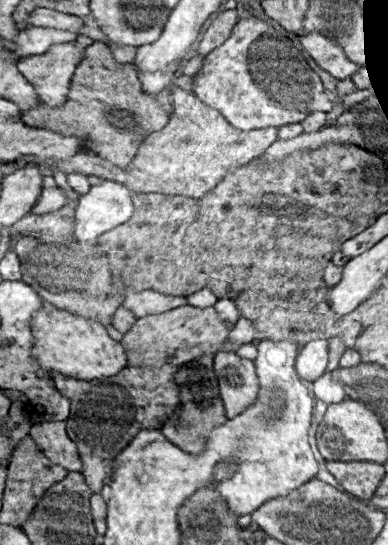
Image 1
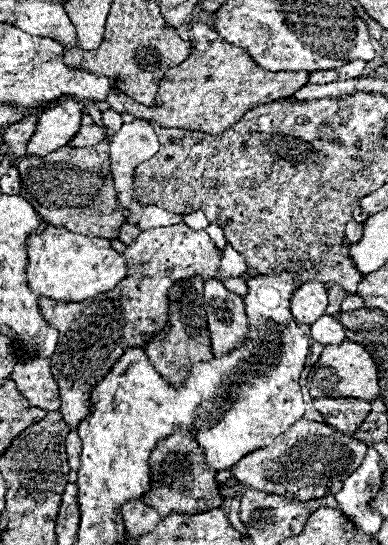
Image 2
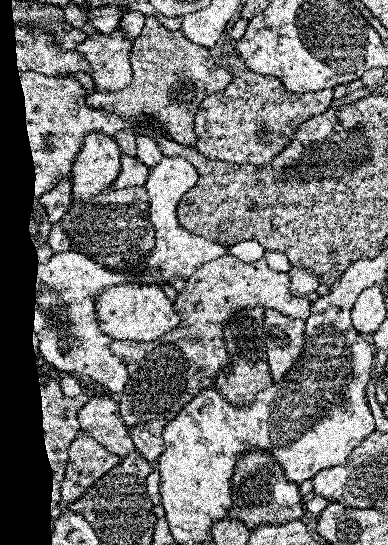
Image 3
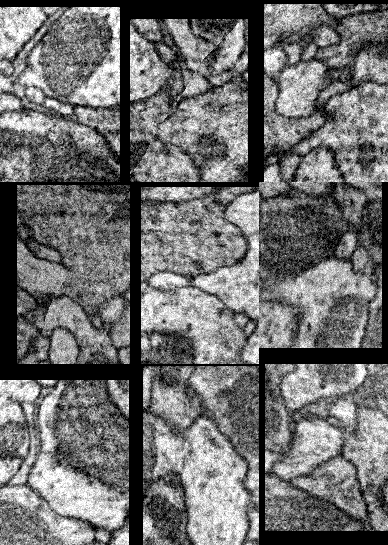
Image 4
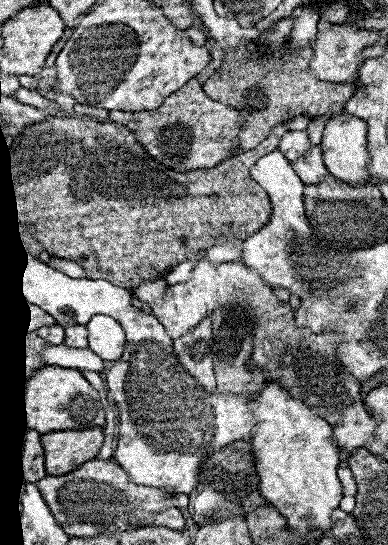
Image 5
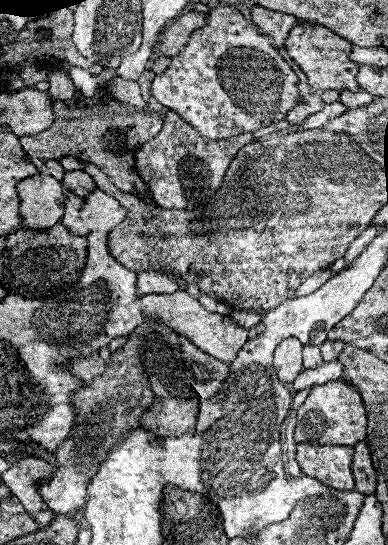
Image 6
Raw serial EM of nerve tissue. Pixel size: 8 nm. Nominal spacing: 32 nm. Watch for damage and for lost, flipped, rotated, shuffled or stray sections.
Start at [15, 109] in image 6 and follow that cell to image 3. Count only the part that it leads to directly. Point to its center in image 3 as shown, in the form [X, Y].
[109, 55]

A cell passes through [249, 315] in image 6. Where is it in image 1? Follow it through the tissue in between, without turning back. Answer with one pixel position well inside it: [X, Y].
[243, 335]

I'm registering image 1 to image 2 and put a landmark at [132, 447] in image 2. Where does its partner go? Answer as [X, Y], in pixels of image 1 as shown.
[158, 508]

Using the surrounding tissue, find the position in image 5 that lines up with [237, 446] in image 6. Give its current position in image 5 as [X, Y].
[177, 405]

